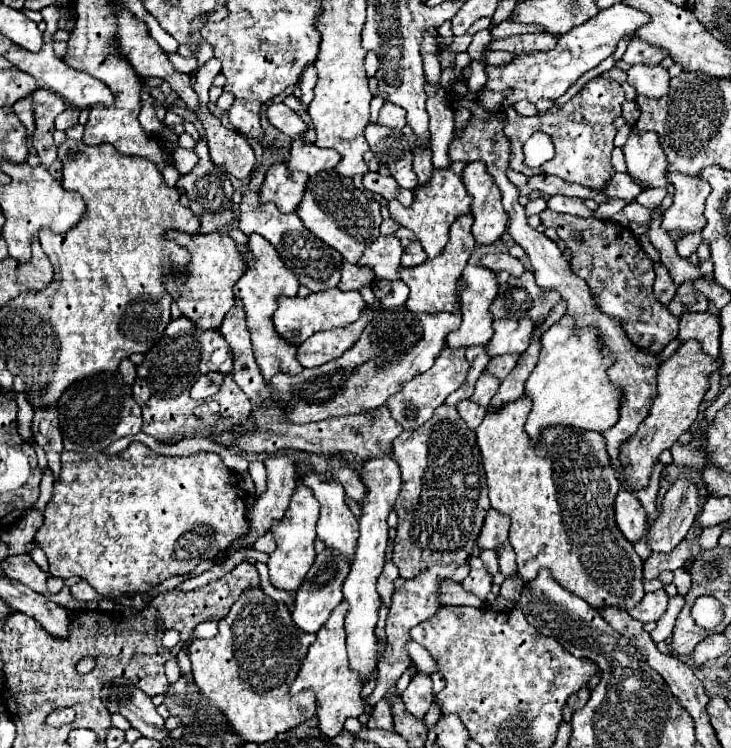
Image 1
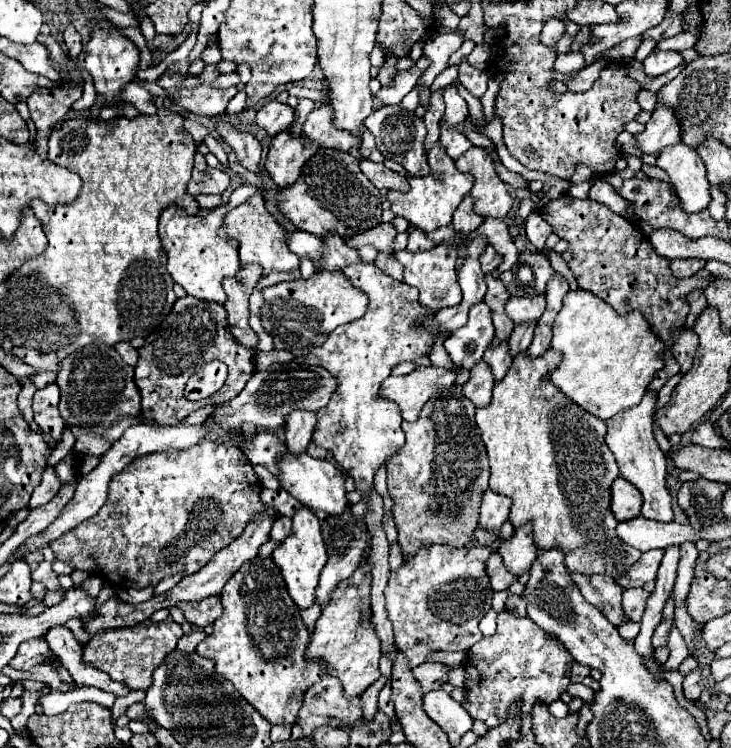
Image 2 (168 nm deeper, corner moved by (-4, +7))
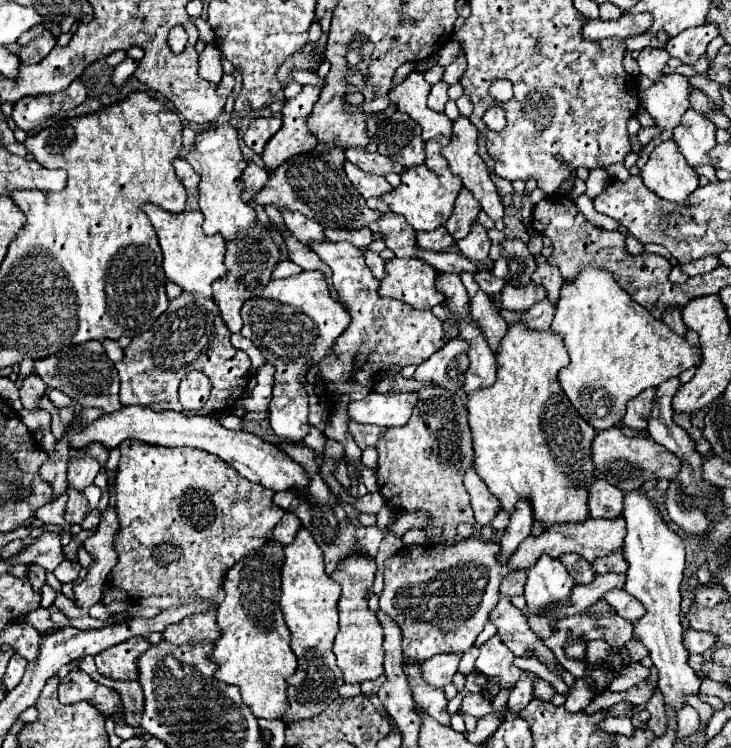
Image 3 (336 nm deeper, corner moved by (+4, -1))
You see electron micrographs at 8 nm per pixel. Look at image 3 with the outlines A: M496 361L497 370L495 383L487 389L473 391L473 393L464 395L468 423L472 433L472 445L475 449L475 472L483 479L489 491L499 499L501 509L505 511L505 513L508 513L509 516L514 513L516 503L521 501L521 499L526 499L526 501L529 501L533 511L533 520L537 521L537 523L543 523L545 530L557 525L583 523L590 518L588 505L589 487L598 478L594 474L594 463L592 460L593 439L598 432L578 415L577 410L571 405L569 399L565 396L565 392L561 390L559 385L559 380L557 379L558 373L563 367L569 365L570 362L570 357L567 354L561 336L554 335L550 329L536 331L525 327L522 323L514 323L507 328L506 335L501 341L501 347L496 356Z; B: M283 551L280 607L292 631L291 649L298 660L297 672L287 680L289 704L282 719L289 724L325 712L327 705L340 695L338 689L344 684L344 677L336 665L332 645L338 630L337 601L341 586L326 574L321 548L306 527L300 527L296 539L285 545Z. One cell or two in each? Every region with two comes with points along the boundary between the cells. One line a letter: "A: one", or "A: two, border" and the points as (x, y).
A: one
B: one

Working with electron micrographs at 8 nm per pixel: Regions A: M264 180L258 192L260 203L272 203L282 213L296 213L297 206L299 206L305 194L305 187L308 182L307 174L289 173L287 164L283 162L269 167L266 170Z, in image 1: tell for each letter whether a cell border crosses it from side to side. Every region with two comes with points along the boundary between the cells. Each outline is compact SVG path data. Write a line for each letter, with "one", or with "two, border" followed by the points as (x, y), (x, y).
A: one

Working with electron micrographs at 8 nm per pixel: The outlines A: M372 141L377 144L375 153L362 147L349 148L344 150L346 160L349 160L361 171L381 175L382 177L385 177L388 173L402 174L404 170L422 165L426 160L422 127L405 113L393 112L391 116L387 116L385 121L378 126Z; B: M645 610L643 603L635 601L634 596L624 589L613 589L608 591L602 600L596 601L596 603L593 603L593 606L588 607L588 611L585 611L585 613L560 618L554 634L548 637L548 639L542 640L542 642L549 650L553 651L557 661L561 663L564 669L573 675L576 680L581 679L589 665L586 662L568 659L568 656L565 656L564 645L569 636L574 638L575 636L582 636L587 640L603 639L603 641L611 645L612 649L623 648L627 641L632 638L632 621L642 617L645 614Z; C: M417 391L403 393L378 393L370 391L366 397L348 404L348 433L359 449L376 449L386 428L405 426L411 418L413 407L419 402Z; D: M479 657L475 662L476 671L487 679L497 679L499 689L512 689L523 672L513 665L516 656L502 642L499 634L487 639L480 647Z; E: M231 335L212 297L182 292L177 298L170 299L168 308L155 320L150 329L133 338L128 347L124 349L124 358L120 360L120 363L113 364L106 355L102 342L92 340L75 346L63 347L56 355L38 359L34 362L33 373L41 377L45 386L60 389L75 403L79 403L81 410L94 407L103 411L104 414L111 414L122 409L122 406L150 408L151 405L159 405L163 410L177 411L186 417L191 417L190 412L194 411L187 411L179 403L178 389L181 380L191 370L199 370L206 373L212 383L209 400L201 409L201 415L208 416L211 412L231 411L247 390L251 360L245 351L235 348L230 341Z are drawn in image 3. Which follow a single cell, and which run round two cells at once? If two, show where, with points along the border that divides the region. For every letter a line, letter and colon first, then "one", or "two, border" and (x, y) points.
A: two, border (376, 152), (383, 154), (394, 162), (398, 162), (404, 169)
B: two, border (603, 598), (620, 616), (631, 621)
C: two, border (348, 419), (350, 418), (361, 423), (375, 424), (385, 428)
D: one
E: two, border (115, 364), (119, 380), (120, 403), (122, 405)

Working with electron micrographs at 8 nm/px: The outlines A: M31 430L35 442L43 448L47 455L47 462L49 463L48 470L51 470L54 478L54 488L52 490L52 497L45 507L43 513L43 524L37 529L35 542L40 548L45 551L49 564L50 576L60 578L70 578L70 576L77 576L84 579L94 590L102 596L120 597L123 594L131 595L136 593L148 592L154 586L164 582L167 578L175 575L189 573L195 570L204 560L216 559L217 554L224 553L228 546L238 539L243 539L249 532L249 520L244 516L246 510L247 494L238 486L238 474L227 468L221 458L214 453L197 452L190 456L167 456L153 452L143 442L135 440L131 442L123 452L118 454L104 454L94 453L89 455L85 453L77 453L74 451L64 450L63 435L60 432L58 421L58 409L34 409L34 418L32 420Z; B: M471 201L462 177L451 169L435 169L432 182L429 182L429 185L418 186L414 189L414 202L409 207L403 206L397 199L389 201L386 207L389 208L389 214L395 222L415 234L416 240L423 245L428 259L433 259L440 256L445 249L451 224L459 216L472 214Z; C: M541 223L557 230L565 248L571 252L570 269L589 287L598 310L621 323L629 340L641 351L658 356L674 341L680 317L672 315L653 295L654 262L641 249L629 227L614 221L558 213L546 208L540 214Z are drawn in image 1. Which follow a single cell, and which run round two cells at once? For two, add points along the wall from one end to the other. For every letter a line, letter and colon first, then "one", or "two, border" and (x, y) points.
A: two, border (64, 450), (60, 454), (59, 477), (54, 481)
B: one
C: one

